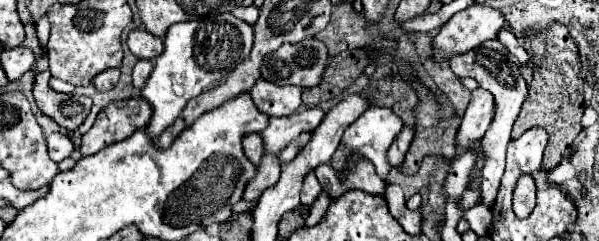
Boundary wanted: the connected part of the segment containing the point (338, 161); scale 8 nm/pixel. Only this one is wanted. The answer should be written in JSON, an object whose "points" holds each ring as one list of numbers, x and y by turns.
{"points":[[373,106,369,108,363,116,359,116,343,134,341,138,341,144,339,148,335,150,333,158,331,158,331,168,337,172,339,180,345,180,345,170,349,166,349,160,351,158,369,158,369,162,373,162,375,166,375,172,379,174,381,180,387,180,387,174,391,170,389,162,387,162,387,148,393,144,393,140,399,136,403,128,403,120,391,110,391,108,379,108,379,106]]}

